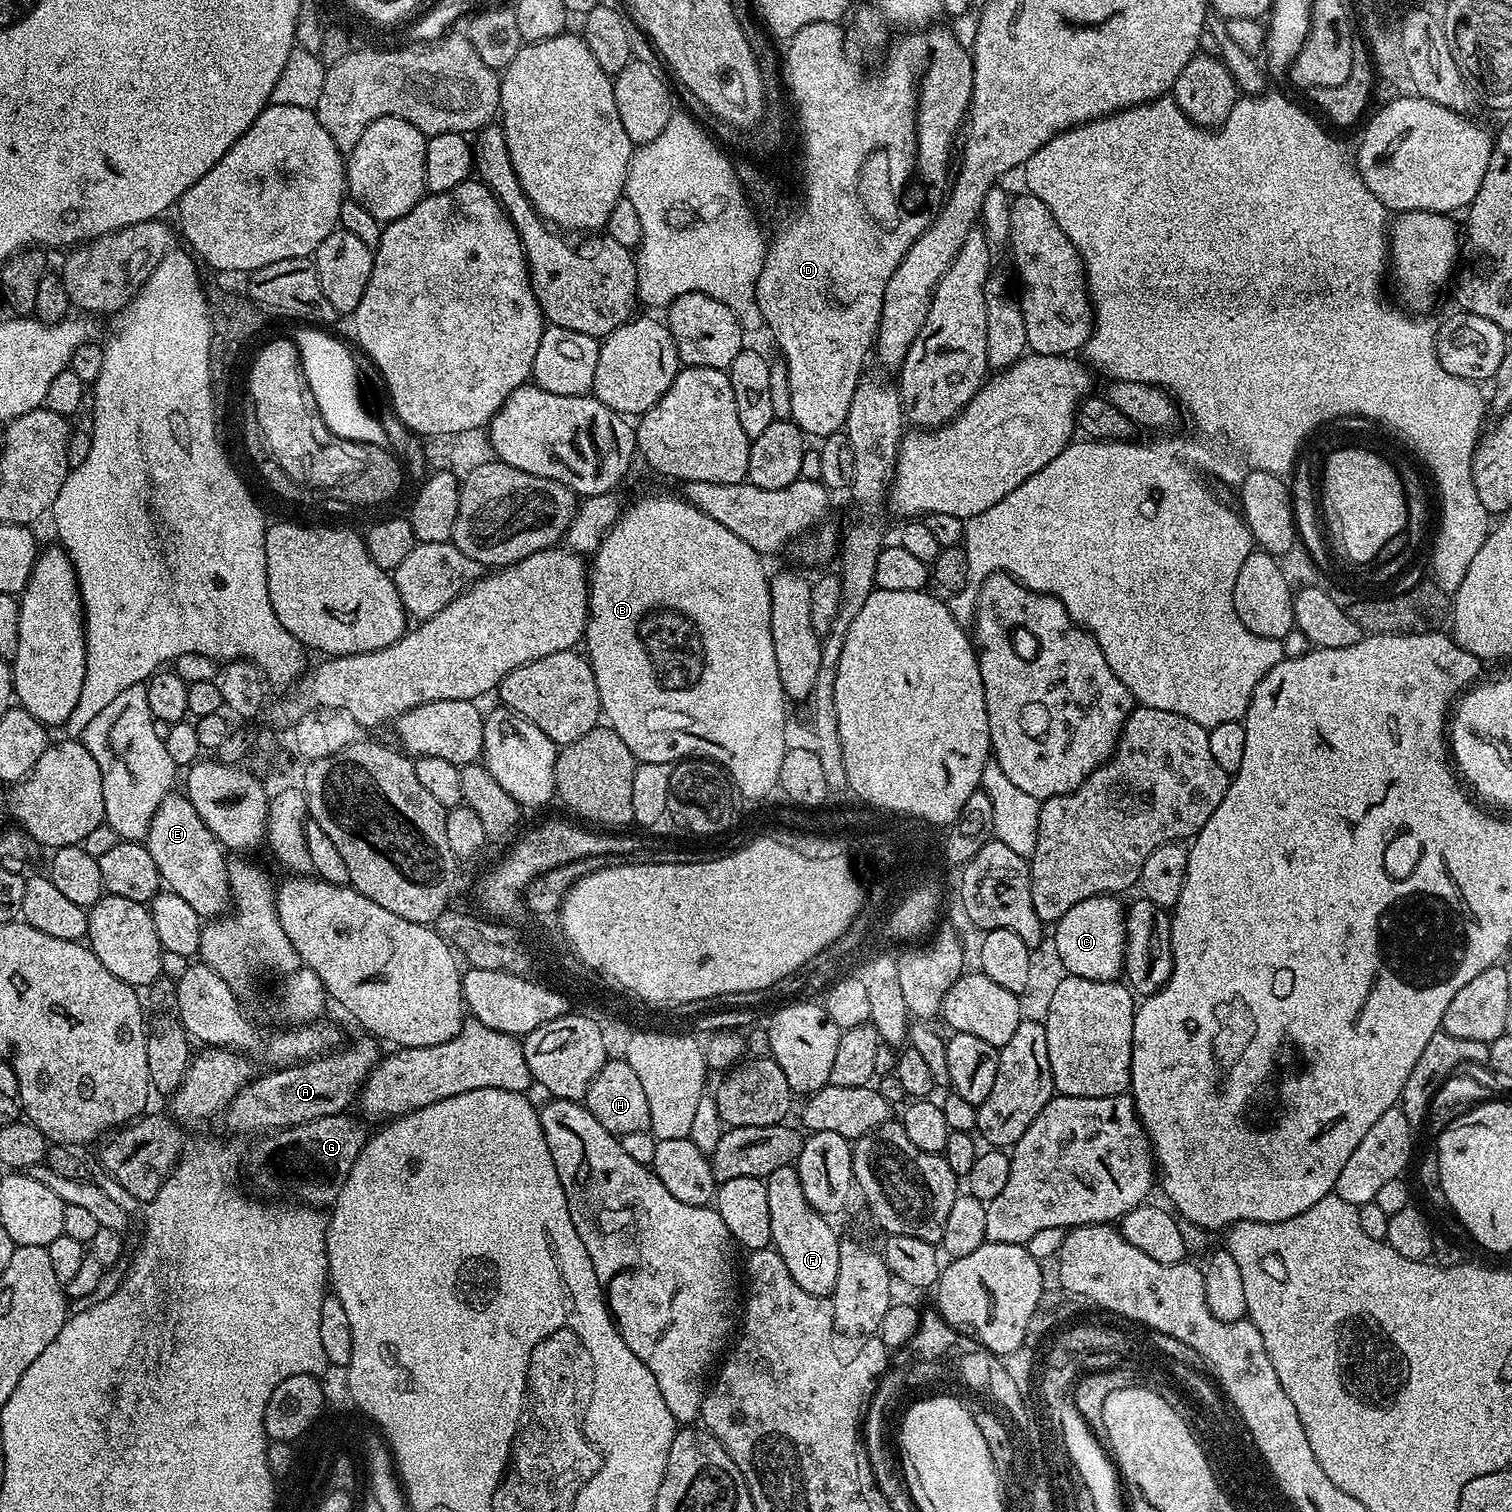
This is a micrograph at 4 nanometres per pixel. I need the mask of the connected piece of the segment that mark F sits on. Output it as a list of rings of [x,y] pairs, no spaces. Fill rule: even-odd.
[[[787,1164],[774,1170],[766,1179],[768,1197],[770,1198],[770,1234],[776,1253],[786,1262],[786,1270],[790,1270],[790,1278],[802,1286],[802,1290],[810,1290],[810,1294],[831,1297],[834,1286],[838,1282],[838,1266],[840,1265],[841,1237],[831,1228],[829,1217],[823,1216],[810,1202],[806,1202],[806,1194],[802,1194],[802,1182],[798,1182],[798,1174],[793,1165]]]

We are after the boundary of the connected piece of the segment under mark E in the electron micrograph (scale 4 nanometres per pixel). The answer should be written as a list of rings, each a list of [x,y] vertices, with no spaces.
[[[169,794],[150,822],[146,846],[154,866],[158,866],[163,887],[178,894],[202,918],[219,918],[229,911],[232,891],[228,881],[229,857],[223,844],[198,818],[198,810],[188,801],[187,795]]]

